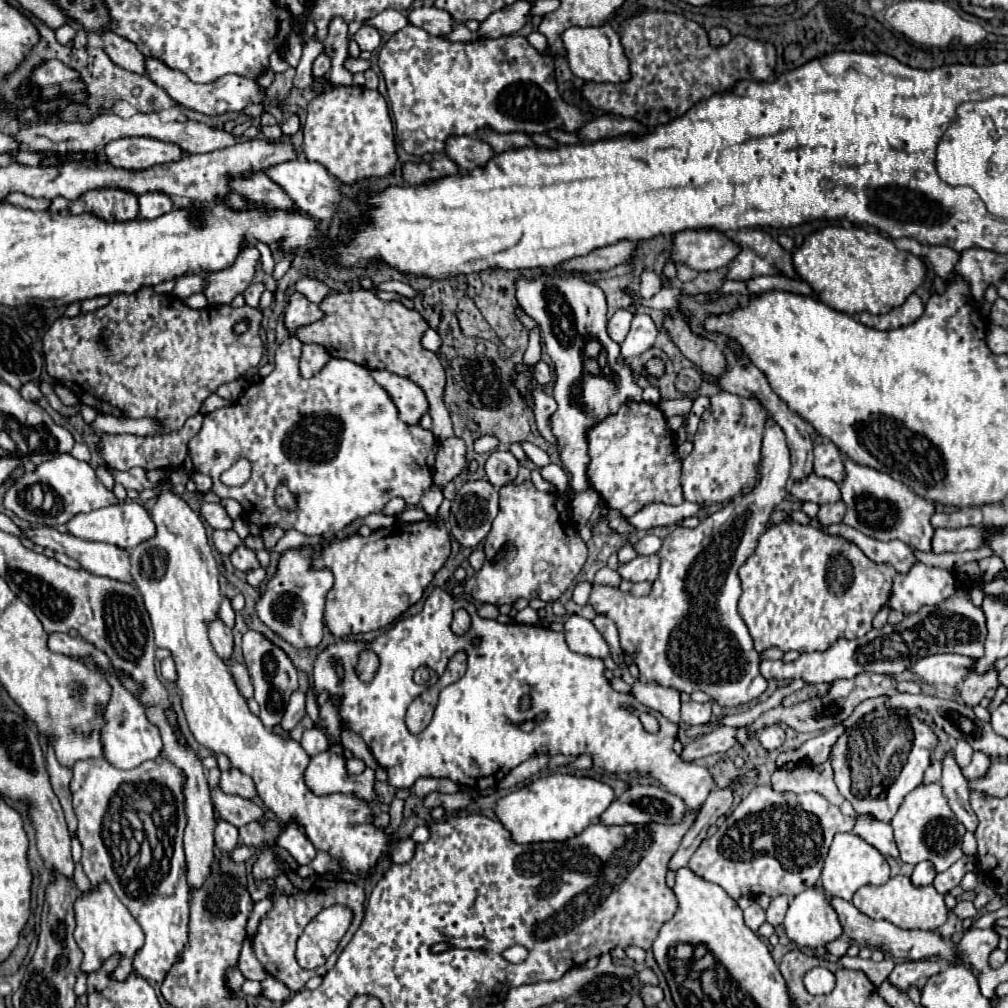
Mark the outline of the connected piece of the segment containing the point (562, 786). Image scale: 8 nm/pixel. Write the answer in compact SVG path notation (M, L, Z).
M552 773L500 797L496 801L494 813L512 833L512 841L516 843L564 841L578 835L592 821L596 821L612 801L614 791L608 783L570 773Z

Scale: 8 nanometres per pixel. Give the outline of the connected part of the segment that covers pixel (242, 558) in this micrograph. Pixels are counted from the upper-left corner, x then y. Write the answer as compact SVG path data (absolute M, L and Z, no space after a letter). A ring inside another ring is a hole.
M238 545L232 553L230 553L230 563L238 569L238 571L248 571L248 569L256 569L260 567L256 553L252 549L248 549L246 545Z

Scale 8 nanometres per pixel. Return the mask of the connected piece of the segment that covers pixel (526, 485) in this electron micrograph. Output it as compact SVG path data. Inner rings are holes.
M524 481L524 483L512 483L512 485L500 487L500 511L492 523L490 533L486 535L484 553L486 553L484 567L478 571L474 579L466 581L464 585L466 593L470 593L474 599L482 603L494 603L494 605L502 605L502 603L512 605L520 597L524 599L538 597L544 603L550 603L550 601L556 601L580 573L586 561L586 543L582 541L576 525L572 523L568 499L560 493L538 491L532 481ZM538 561L546 563L544 571L534 569Z

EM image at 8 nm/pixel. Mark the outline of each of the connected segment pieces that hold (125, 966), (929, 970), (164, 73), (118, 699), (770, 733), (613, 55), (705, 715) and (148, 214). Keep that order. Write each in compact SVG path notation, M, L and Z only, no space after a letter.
M102 881L102 883L94 885L90 891L80 893L74 901L74 917L76 917L74 939L84 953L84 961L82 961L80 969L84 973L92 973L100 967L100 963L104 959L108 959L114 953L120 953L122 961L116 967L112 977L118 981L124 981L128 977L128 973L132 971L134 953L144 945L144 933L142 933L140 925L136 923L136 919L130 915L130 911L116 897L112 887L106 881Z
M922 959L922 961L904 961L898 963L894 967L894 971L890 973L888 981L896 987L900 987L902 991L908 989L908 985L916 985L918 989L924 987L924 983L928 981L928 977L940 973L940 963L934 959Z
M146 59L146 73L148 77L166 89L166 93L180 105L184 105L186 109L194 109L206 115L222 115L222 113L232 113L232 111L242 111L246 105L252 103L260 103L264 101L264 93L258 91L258 83L240 75L224 75L222 79L214 81L214 83L192 83L184 73L174 71L170 67L166 67L162 61L158 59Z
M96 667L96 671L108 681L108 685L112 685L112 701L108 701L104 729L100 729L100 741L104 741L104 759L118 769L134 769L144 761L156 759L162 751L160 731L146 719L140 701L134 699L134 695L128 693L128 689L124 689L124 685L120 685L120 681L112 673L100 667Z
M772 725L772 727L766 727L760 735L758 735L760 743L766 747L766 749L778 749L782 743L784 743L784 729L780 725Z
M610 23L598 27L570 27L562 33L562 43L566 49L566 61L576 77L596 83L622 83L630 79L628 59L620 45L620 37Z
M696 701L682 703L682 723L686 723L686 725L708 723L712 719L710 707L712 707L712 703L696 703Z
M150 191L140 195L140 217L142 219L154 219L164 213L170 213L174 209L172 199L166 193Z

